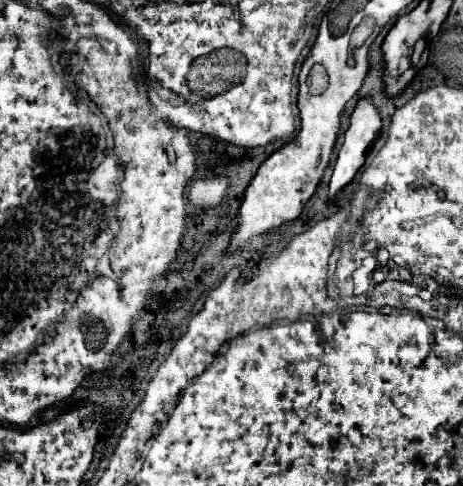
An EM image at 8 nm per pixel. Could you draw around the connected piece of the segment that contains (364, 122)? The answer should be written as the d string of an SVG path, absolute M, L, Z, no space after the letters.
M361 100L355 112L351 114L347 132L343 134L343 146L339 150L333 178L329 182L327 202L333 202L337 192L341 192L343 186L347 186L357 174L357 170L363 166L365 152L369 144L377 138L379 128L381 128L381 118L377 108L369 100Z

